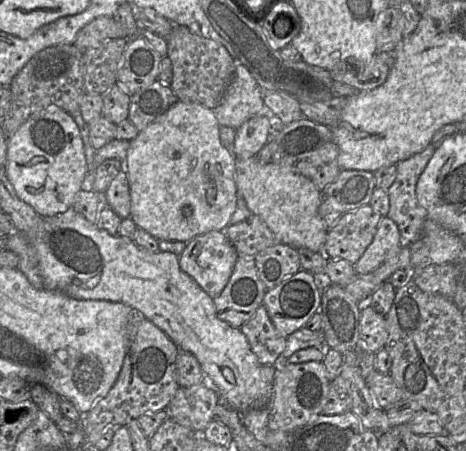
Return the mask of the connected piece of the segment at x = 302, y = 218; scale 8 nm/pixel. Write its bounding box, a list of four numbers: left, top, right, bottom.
[235,157,328,252]

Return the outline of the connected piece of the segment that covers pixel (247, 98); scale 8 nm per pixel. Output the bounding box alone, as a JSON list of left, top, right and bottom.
[213,64,272,129]

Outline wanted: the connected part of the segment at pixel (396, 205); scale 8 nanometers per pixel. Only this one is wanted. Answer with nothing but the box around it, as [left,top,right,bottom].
[387,145,436,244]

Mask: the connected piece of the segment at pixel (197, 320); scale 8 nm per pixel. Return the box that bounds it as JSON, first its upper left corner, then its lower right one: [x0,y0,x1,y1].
[28,207,276,415]

